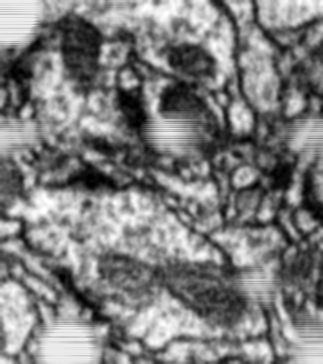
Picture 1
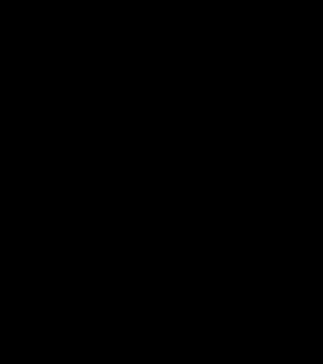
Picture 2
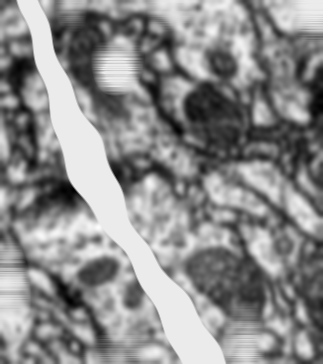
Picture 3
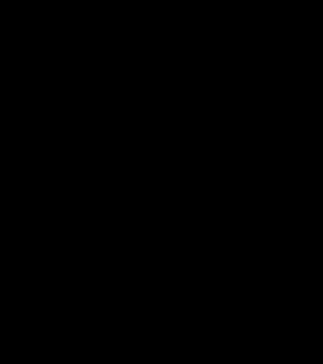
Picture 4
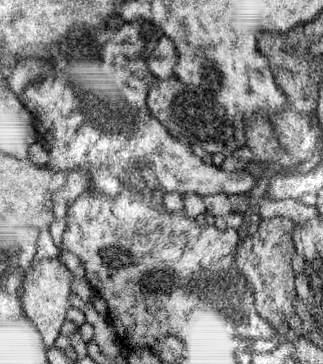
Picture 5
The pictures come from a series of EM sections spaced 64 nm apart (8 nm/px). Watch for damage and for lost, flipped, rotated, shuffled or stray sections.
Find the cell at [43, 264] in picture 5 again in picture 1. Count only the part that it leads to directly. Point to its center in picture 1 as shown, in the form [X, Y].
[14, 306]

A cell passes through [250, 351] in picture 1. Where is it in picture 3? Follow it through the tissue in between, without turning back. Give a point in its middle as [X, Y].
[266, 344]

